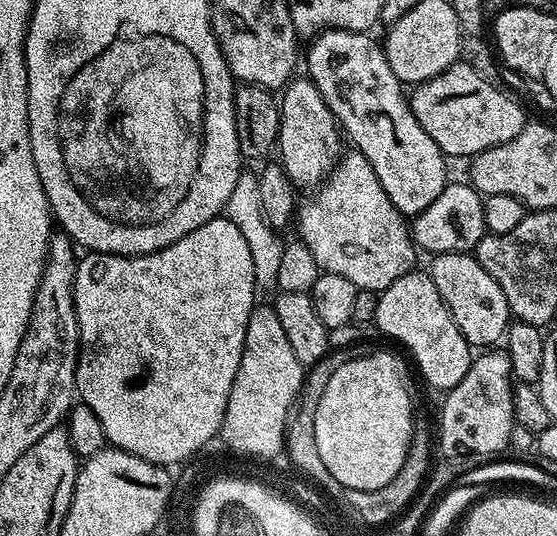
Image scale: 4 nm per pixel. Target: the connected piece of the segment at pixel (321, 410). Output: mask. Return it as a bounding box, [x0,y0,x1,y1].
[314,351,413,487]

